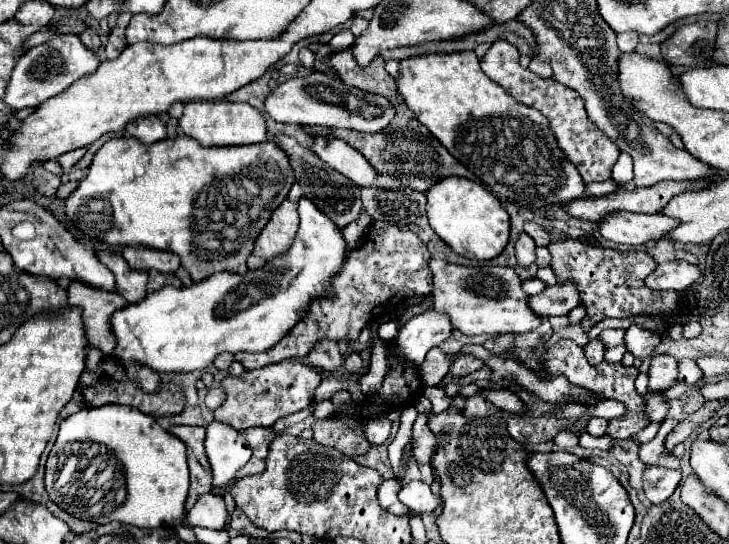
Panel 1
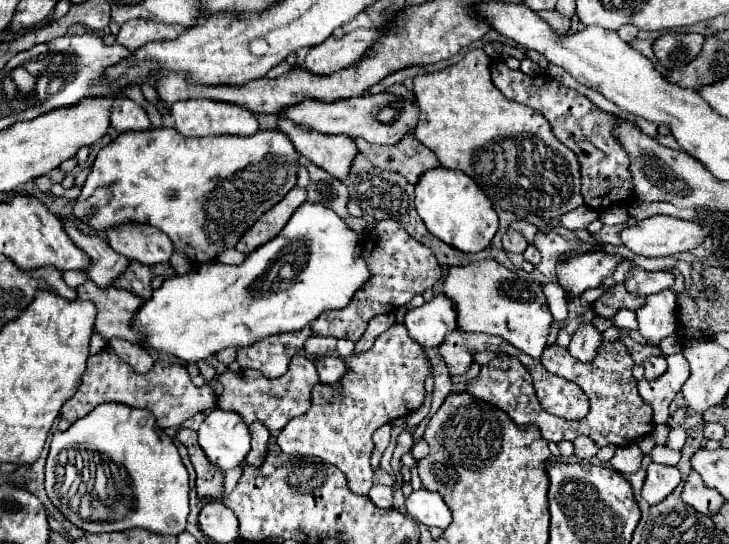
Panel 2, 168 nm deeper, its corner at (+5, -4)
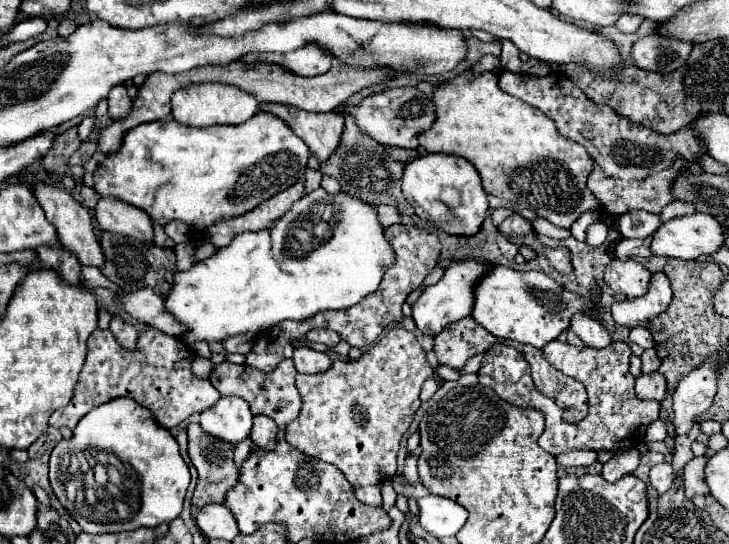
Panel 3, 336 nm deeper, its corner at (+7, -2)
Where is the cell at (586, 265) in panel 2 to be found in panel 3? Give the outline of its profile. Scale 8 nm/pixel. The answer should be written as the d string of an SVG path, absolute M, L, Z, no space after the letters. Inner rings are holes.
M653 235L645 237L645 239L621 239L615 247L615 257L617 259L629 259L635 255L641 257L653 257L653 253L649 251L649 241Z

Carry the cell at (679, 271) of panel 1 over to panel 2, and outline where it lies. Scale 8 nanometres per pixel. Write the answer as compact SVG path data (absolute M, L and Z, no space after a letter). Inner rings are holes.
M635 269L633 273L627 275L625 287L627 291L635 295L653 295L665 289L671 289L675 285L675 275L671 271L645 271L645 269Z

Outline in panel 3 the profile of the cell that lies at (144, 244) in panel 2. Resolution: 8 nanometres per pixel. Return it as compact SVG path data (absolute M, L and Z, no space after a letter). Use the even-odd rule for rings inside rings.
M101 197L95 207L95 219L101 229L137 237L141 241L153 241L153 225L143 209L117 201L115 197Z

